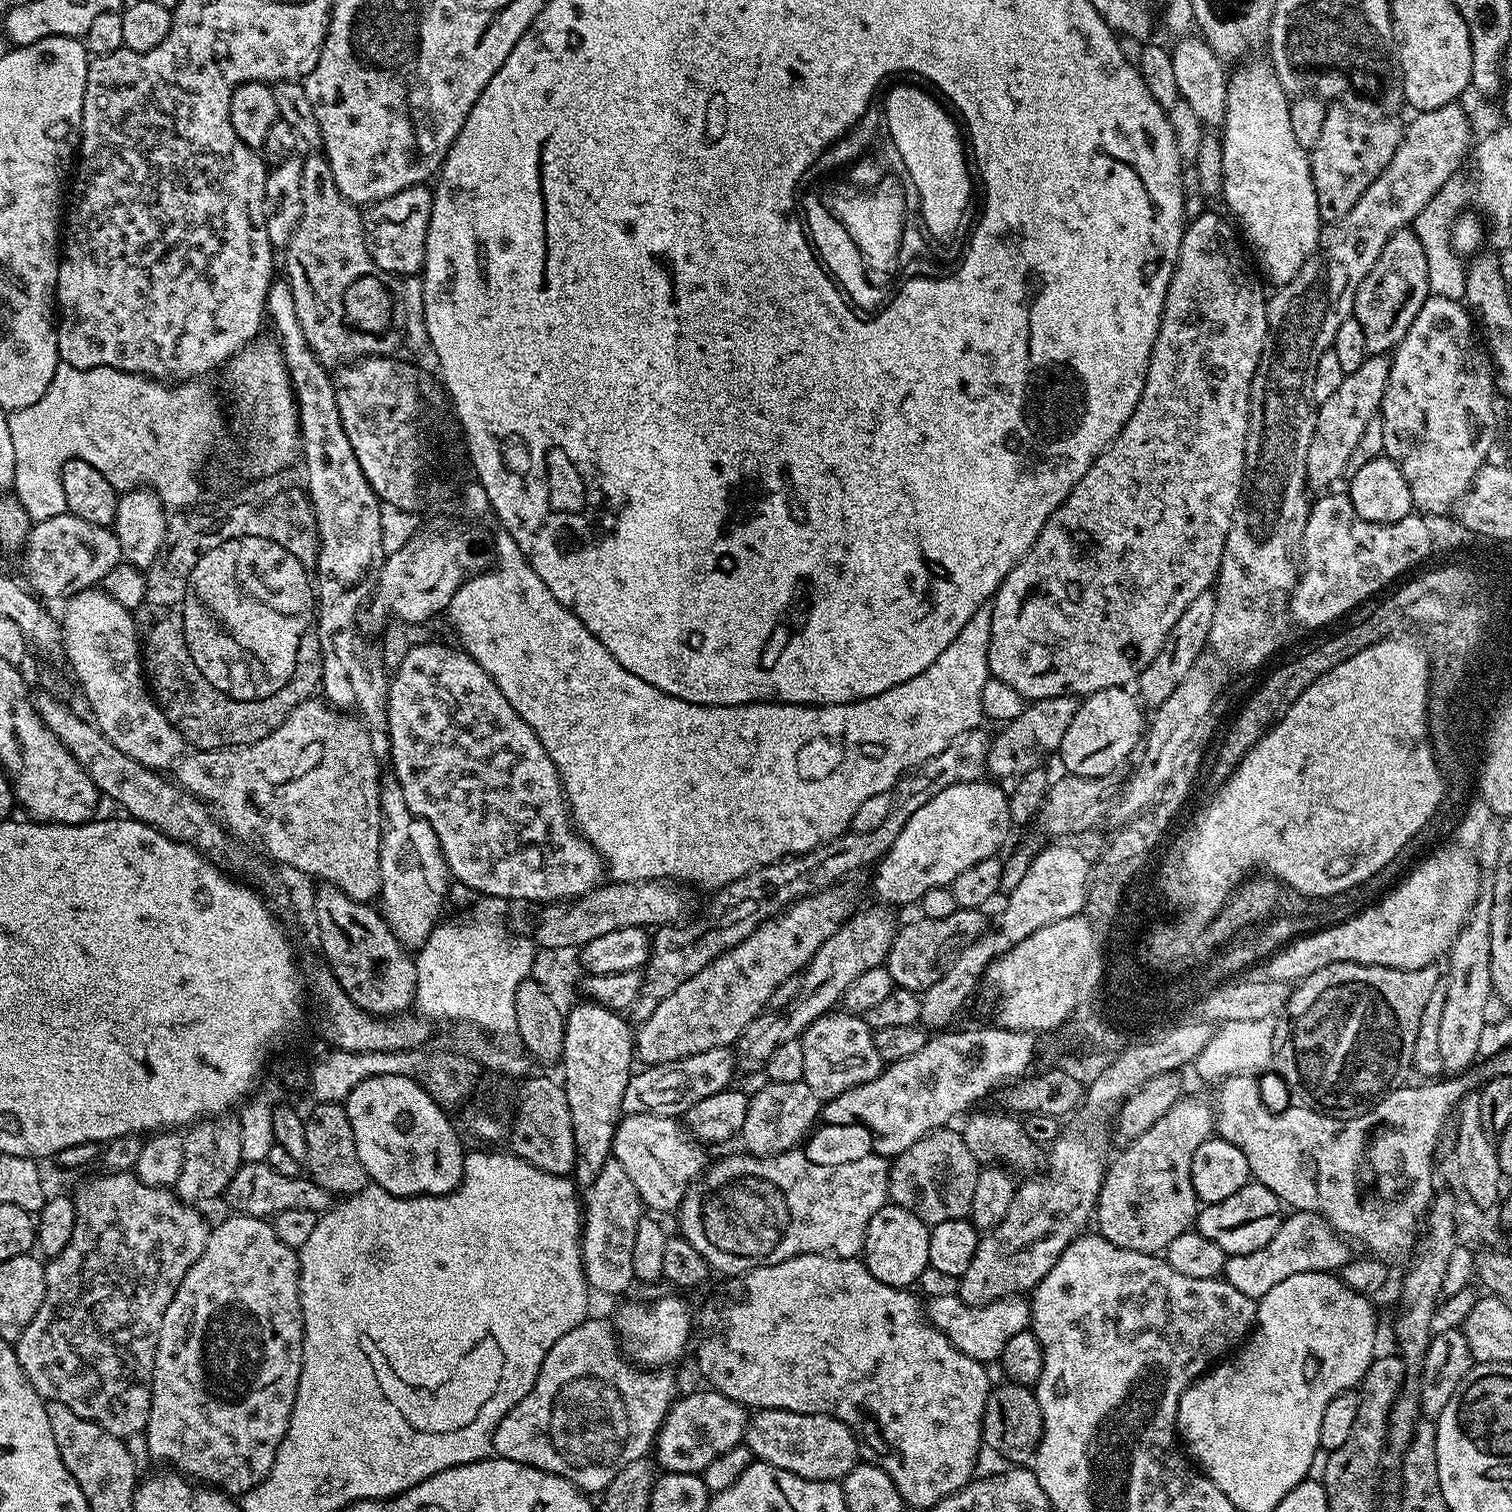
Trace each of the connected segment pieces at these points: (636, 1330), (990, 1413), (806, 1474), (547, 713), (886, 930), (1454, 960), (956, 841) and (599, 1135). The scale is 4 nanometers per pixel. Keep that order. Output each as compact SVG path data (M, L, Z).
M666 1296L650 1304L630 1302L624 1305L614 1319L614 1326L635 1363L646 1368L660 1368L668 1362L677 1363L685 1355L694 1316L693 1313L691 1316L686 1301L676 1296Z
M1005 1382L991 1389L986 1398L986 1410L982 1414L980 1439L983 1447L997 1452L1012 1466L1024 1466L1036 1455L1036 1447L1044 1433L1042 1410L1038 1406L1035 1391L1027 1384Z
M761 1408L751 1413L743 1443L756 1460L790 1470L807 1480L843 1480L860 1460L860 1444L841 1420L820 1412L791 1412L785 1408Z
M501 535L501 540L496 544L496 552L500 557L496 560L496 569L493 572L489 570L481 571L479 574L473 575L471 578L465 579L463 586L454 594L451 602L451 607L456 608L456 624L460 628L464 628L464 644L462 643L463 651L471 654L478 662L478 666L482 666L482 670L486 670L486 674L490 674L494 678L494 682L498 686L498 690L502 690L502 694L506 698L506 702L510 702L510 706L514 706L514 710L526 722L526 726L530 726L530 730L534 730L534 734L538 738L538 742L542 742L542 746L546 750L546 754L550 754L550 758L554 762L554 766L560 775L560 785L564 787L564 799L568 801L568 807L572 814L572 822L576 825L577 832L589 840L594 846L594 850L604 860L604 866L607 875L613 881L625 884L626 882L638 882L639 880L670 880L677 882L687 882L689 885L701 884L707 890L715 890L723 888L724 885L734 882L738 878L742 878L748 872L753 872L755 868L760 868L763 864L777 863L781 858L787 858L793 854L801 852L809 852L811 848L817 848L819 844L825 844L827 840L833 840L836 836L842 836L849 831L854 814L858 810L858 806L862 806L862 802L866 802L866 798L874 798L874 794L882 794L883 792L891 793L896 787L896 781L901 776L909 773L912 769L917 768L922 762L926 762L930 758L934 758L934 754L942 754L942 750L946 750L946 746L950 746L950 742L954 742L954 738L958 738L958 734L966 734L970 730L981 727L982 721L985 719L984 711L982 710L982 686L986 686L986 682L990 679L988 670L988 651L990 650L990 622L992 621L991 607L985 606L979 608L974 614L974 618L970 618L970 622L966 622L966 626L962 626L962 630L958 634L958 638L954 638L954 642L950 642L950 646L946 646L946 650L942 650L942 654L938 654L938 658L930 666L926 666L926 670L922 670L922 674L918 674L918 678L910 678L910 682L902 682L898 686L894 686L890 690L886 690L877 696L871 696L865 700L855 700L853 704L826 704L823 706L813 706L811 704L739 704L738 706L706 706L705 704L695 704L694 702L686 702L682 698L669 697L664 692L657 692L648 684L642 682L642 678L637 676L629 676L625 668L620 667L617 660L612 659L610 650L606 650L606 646L602 646L602 642L598 642L598 638L590 636L585 628L580 627L579 620L573 617L570 610L566 610L566 606L562 606L558 602L558 598L554 598L554 594L550 594L550 590L546 590L546 582L542 582L542 578L538 578L538 574L532 568L531 562L522 554L522 550L518 546L518 542L514 542L514 538L508 535Z
M876 907L880 908L868 908L865 912L857 911L849 916L847 922L818 949L800 976L798 998L794 998L790 1006L780 1012L765 1011L755 1016L750 1026L746 1026L738 1041L738 1068L741 1073L752 1072L755 1068L756 1071L763 1069L770 1054L774 1054L782 1042L799 1040L819 1016L833 1011L841 1003L846 986L850 986L858 974L866 974L866 970L874 970L887 961L892 939L898 931L898 923L896 924L896 916L892 913L895 911L891 907Z
M1484 910L1473 911L1464 929L1446 953L1446 1003L1442 1009L1439 1044L1442 1062L1449 1073L1464 1073L1481 1059L1478 1041L1490 1019L1488 996L1493 995L1490 978L1490 922Z
M987 779L946 786L942 794L934 794L926 806L914 810L902 834L894 838L894 846L875 865L872 888L877 901L888 906L915 905L926 890L949 887L962 870L970 870L974 862L997 855L1012 824L1008 809L1008 792Z
M595 1002L583 1003L566 1012L562 1095L570 1106L570 1122L574 1126L574 1183L577 1189L587 1190L594 1186L598 1170L612 1156L614 1134L622 1119L622 1093L634 1074L634 1028L620 1017L623 1015L619 1011Z

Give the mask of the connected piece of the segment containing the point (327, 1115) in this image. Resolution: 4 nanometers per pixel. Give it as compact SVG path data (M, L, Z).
M316 1104L312 1113L307 1113L306 1126L306 1161L307 1175L322 1190L332 1193L336 1198L347 1198L358 1194L369 1184L368 1175L358 1162L358 1146L354 1146L354 1129L343 1104Z

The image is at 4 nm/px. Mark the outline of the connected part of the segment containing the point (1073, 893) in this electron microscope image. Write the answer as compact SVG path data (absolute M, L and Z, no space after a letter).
M1052 842L1050 846L1045 845L1037 852L1030 866L1027 867L1026 874L1022 876L1022 881L1008 894L1008 905L1005 906L1000 922L1003 936L1007 943L1013 944L1028 938L1035 930L1042 926L1048 926L1051 922L1058 922L1064 918L1079 915L1087 905L1088 883L1091 880L1091 861L1074 846L1068 842Z

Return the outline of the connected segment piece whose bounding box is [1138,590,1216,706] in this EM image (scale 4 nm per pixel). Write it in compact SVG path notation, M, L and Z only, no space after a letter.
M1209 590L1198 594L1198 598L1194 598L1194 602L1190 602L1190 606L1186 606L1186 611L1178 617L1178 622L1174 622L1174 630L1170 630L1162 650L1158 650L1150 666L1146 666L1146 670L1140 672L1138 696L1145 705L1158 706L1166 702L1166 698L1170 698L1170 694L1178 690L1178 682L1182 682L1182 678L1186 678L1186 674L1190 674L1190 670L1197 667L1199 660L1196 659L1208 648L1210 626L1214 626L1215 601L1215 591Z

